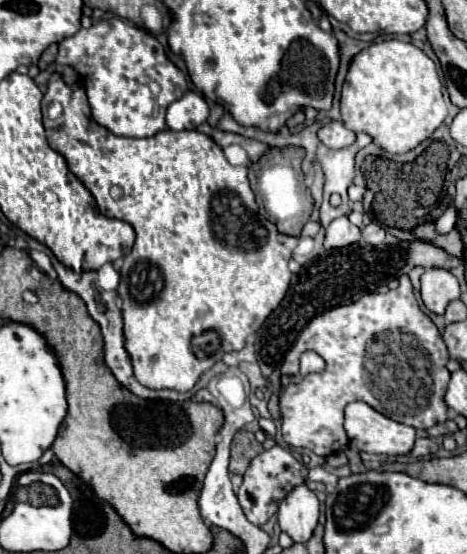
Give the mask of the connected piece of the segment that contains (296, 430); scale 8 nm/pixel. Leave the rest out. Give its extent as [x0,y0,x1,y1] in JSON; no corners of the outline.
[281,275,449,457]

